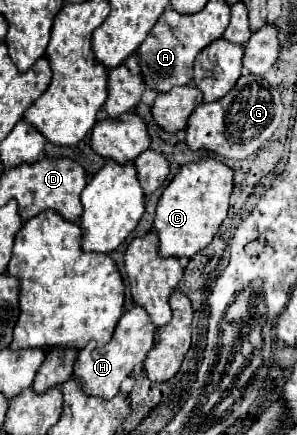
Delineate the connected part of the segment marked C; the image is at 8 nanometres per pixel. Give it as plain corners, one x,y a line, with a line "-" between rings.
202,157
186,163
164,189
154,217
154,227
160,237
160,255
164,257
194,257
218,233
226,219
232,195
234,171
214,157

